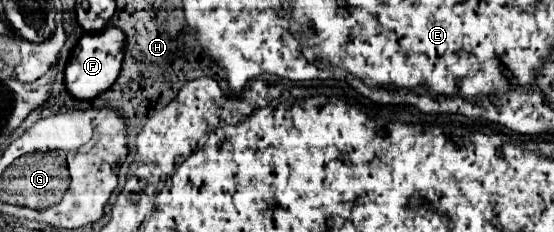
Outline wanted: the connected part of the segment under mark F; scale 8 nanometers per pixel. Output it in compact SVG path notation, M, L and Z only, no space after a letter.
M107 26L97 34L85 34L77 42L77 48L73 48L73 56L69 58L65 68L65 88L73 98L93 100L111 88L111 84L115 82L121 70L123 40L125 40L125 34L121 30L117 30L115 26Z

